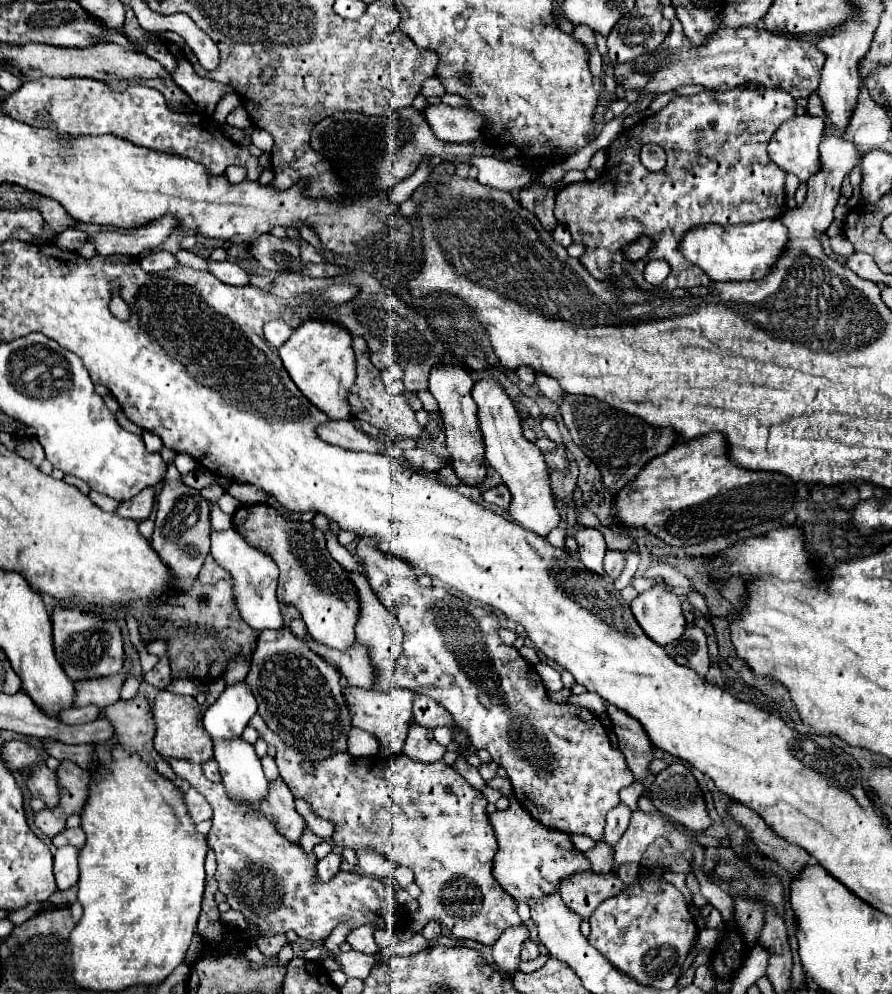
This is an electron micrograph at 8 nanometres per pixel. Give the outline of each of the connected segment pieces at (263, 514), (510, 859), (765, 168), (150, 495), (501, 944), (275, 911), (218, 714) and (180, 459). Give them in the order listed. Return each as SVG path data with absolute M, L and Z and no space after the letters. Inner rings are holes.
M248 504L234 512L234 528L256 548L268 552L278 568L278 600L300 610L310 636L330 648L344 650L354 642L358 618L358 592L342 566L326 550L324 534L312 522L290 522L272 506Z
M512 802L504 812L496 810L494 814L490 814L490 822L498 840L492 872L498 884L516 900L526 902L528 898L542 898L544 894L556 892L560 878L588 870L588 862L584 862L582 852L576 850L568 840L568 834L544 826L542 822L532 818L532 814L528 814L528 810L520 806L520 802Z
M748 84L748 86L744 86L744 88L734 88L734 90L725 92L704 90L704 92L696 94L696 96L672 98L658 114L652 114L652 116L640 120L638 124L634 124L632 128L620 132L620 136L608 146L608 150L606 150L606 156L608 156L606 168L604 168L604 172L602 172L596 180L578 182L578 184L574 184L574 188L572 188L572 184L568 184L568 186L564 186L564 188L556 194L556 220L562 222L562 224L566 224L566 226L570 228L570 232L572 232L574 242L584 244L584 248L586 248L586 252L580 256L582 266L584 266L594 278L598 278L598 280L608 280L608 278L612 278L612 276L630 276L630 278L636 282L636 286L638 286L640 290L652 290L652 286L644 280L642 272L644 272L644 266L646 266L650 260L662 258L662 260L666 260L666 262L670 264L670 276L668 276L668 280L662 284L662 288L694 288L694 286L708 286L708 284L712 284L712 280L710 280L696 264L692 264L690 260L684 258L684 254L678 250L678 248L680 248L680 242L682 242L682 238L684 238L686 232L690 232L692 228L698 228L698 226L702 226L702 224L708 224L708 222L714 222L714 224L748 224L748 222L756 222L756 220L764 220L764 218L780 218L780 216L784 216L784 212L786 212L786 196L784 196L784 178L786 178L786 174L784 174L782 170L776 170L776 166L772 166L772 160L770 160L768 154L766 154L766 146L768 146L768 138L772 138L772 134L776 132L776 126L780 126L780 122L792 118L794 114L796 114L796 100L794 100L788 92L784 92L784 90L780 90L780 88L774 88L774 90L756 90L752 84ZM644 144L658 144L658 146L662 146L662 148L666 150L668 162L666 162L666 166L662 168L662 172L648 172L648 170L642 166L638 152L640 152L640 148L642 148ZM640 236L648 236L648 238L654 242L654 246L650 248L650 252L648 252L644 258L640 258L640 260L628 260L628 258L624 256L624 250L622 250L622 248L626 248L628 244L636 242Z
M144 488L134 498L122 502L120 508L116 510L116 514L122 516L122 518L130 518L130 520L142 522L142 520L146 520L150 516L152 506L154 506L154 488Z
M524 924L504 930L504 934L492 946L494 964L498 970L506 974L512 974L514 970L518 970L520 950L522 950L522 944L528 940L528 936L530 936L530 930Z
M174 758L168 762L172 770L200 790L212 806L214 816L212 830L208 832L208 846L218 862L214 876L218 890L226 894L230 908L244 914L246 922L258 926L262 934L272 936L294 930L304 940L322 942L342 922L348 922L352 928L364 924L378 928L378 924L384 924L390 918L396 924L396 918L400 918L400 906L394 888L376 878L342 870L328 882L320 882L316 876L318 860L314 852L306 854L300 844L284 838L270 816L256 808L252 810L248 804L234 802L226 794L222 782L214 784L204 776L200 764Z
M242 680L224 688L218 700L204 712L204 728L210 738L236 738L256 714L256 698Z
M178 452L176 454L176 460L174 460L174 464L176 464L176 468L180 470L180 474L186 474L186 472L194 472L196 470L196 460L194 458L190 458L186 452Z

